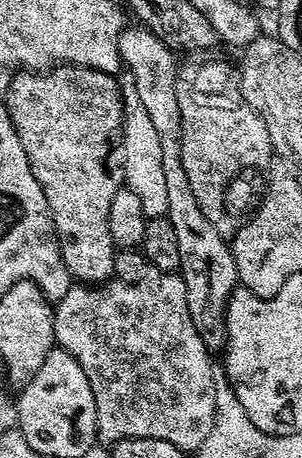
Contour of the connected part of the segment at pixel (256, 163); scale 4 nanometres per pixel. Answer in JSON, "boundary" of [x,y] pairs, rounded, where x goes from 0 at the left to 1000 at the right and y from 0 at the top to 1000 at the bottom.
{"boundary":[[[656,140],[646,148],[593,155],[583,179],[583,214],[596,214],[596,258],[603,260],[603,352],[623,380],[623,400],[636,406],[636,424],[649,424],[649,441],[662,441],[662,459],[675,459],[675,476],[702,485],[715,511],[762,520],[805,487],[748,426],[772,402],[788,402],[801,384],[825,376],[891,369],[901,356],[894,295],[874,266],[848,249],[848,240],[808,214],[791,159],[762,140]]]}

